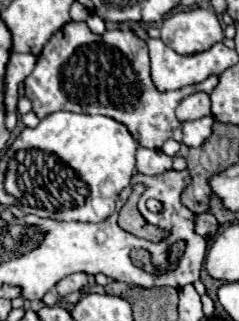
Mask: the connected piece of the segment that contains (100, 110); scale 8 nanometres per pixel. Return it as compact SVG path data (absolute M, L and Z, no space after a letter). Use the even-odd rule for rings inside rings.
M68 22L68 24L62 26L62 30L52 34L52 38L48 40L48 44L44 46L44 50L38 56L34 72L24 80L24 88L26 88L26 98L32 102L34 114L40 120L46 118L52 112L58 112L58 110L110 116L110 118L116 118L118 122L124 122L128 126L130 134L136 138L136 142L140 146L158 150L158 148L162 148L162 144L168 138L174 138L178 142L182 140L180 122L174 116L174 110L180 104L180 100L186 98L192 92L200 92L200 90L202 92L212 92L216 82L218 82L218 76L212 74L204 82L190 84L190 86L184 86L184 88L172 90L172 92L160 92L154 86L152 78L150 78L148 46L130 28L124 28L124 30L122 28L114 28L114 30L106 30L104 34L94 34L86 26L86 22Z

